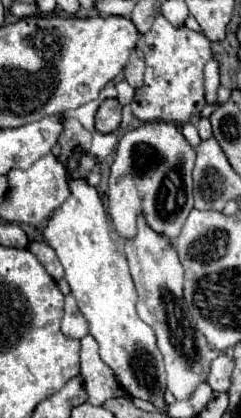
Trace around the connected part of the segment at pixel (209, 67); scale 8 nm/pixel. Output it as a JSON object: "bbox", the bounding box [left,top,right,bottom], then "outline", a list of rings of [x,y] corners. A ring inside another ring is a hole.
{"bbox":[205,59,219,103],"outline":[[[211,59],[205,65],[205,99],[207,103],[213,103],[217,99],[217,87],[219,87],[219,65],[215,59]]]}

